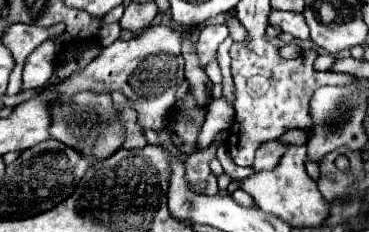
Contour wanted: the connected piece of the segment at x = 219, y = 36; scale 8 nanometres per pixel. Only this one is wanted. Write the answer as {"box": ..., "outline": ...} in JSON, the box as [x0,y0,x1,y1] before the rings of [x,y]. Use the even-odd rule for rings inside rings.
{"box":[197,23,229,69],"outline":[[[207,23],[201,30],[197,41],[197,57],[201,69],[205,69],[211,61],[215,61],[217,47],[225,37],[229,37],[229,29],[225,25],[211,25]]]}

